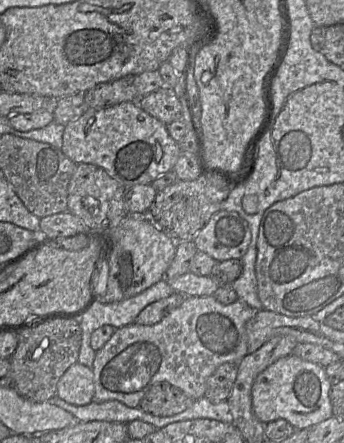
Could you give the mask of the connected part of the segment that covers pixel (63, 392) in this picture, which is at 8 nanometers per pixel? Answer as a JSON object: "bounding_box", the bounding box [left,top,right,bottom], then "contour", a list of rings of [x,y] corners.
{"bounding_box":[57,362,94,406],"contour":[[[79,362],[72,364],[57,383],[60,399],[76,406],[84,406],[94,400],[94,373]]]}

